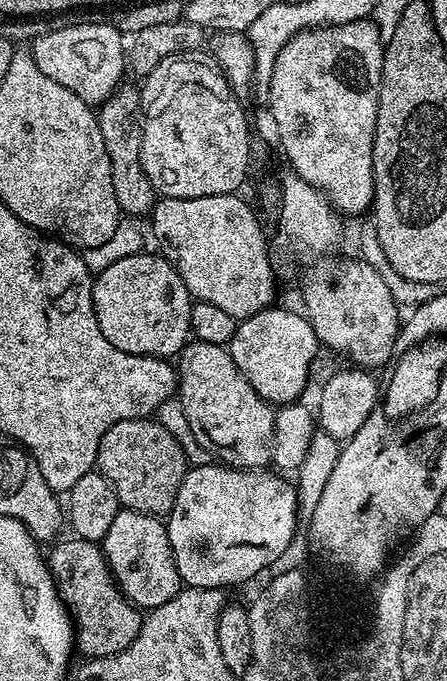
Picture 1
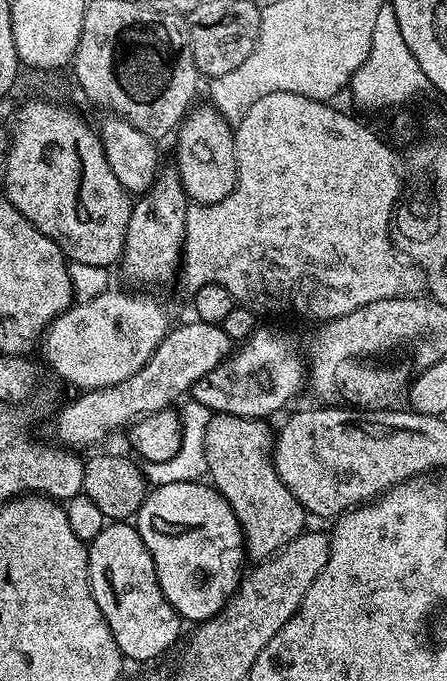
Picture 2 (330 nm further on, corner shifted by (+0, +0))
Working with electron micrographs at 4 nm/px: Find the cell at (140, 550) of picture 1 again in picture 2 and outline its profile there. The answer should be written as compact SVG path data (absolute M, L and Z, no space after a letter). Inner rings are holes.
M128 522L105 523L102 534L88 544L88 573L94 602L98 602L98 610L102 610L125 658L156 660L175 646L182 621L162 594L154 558L136 527Z

